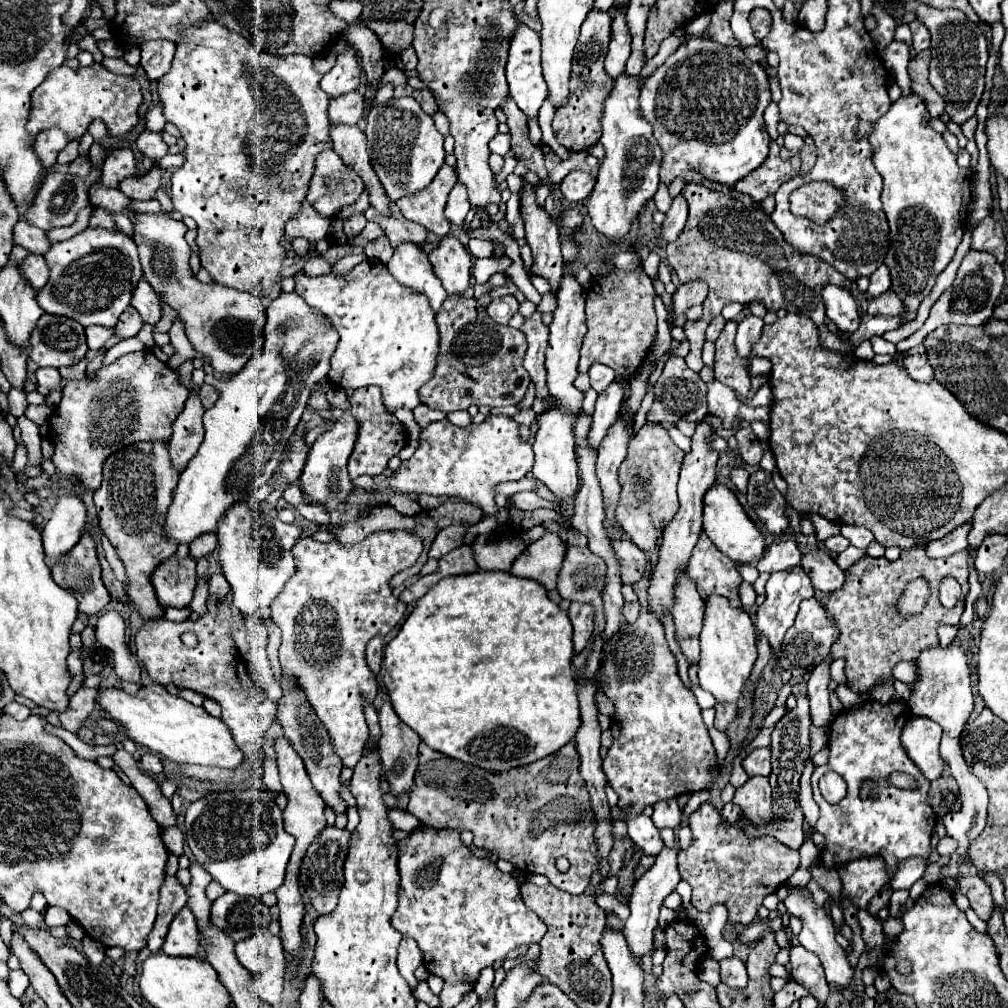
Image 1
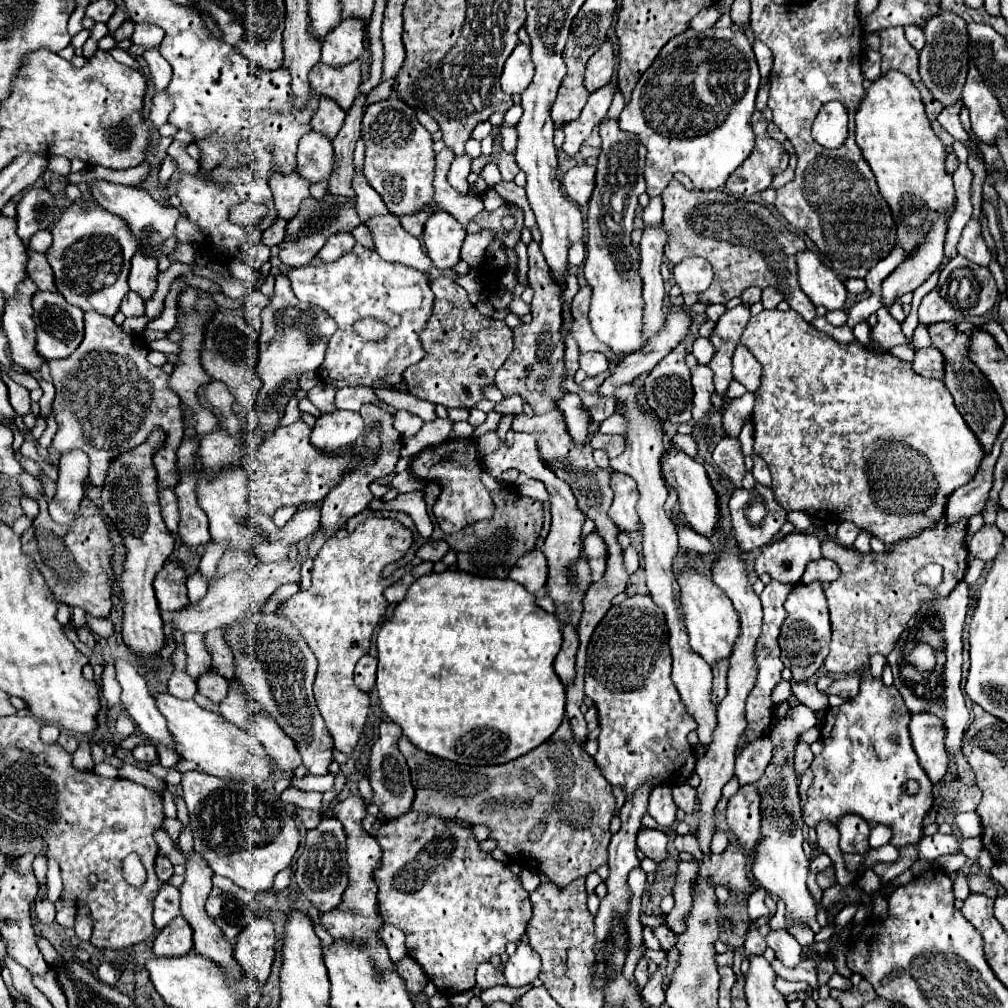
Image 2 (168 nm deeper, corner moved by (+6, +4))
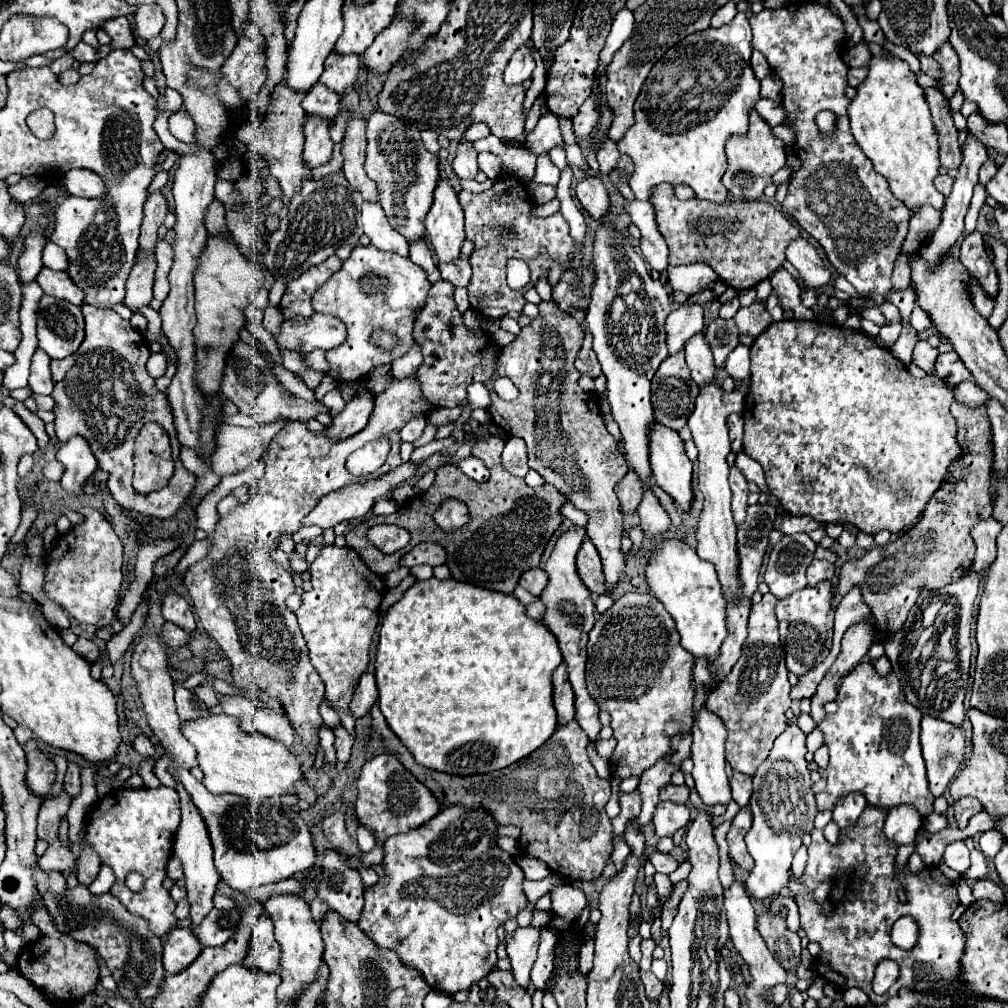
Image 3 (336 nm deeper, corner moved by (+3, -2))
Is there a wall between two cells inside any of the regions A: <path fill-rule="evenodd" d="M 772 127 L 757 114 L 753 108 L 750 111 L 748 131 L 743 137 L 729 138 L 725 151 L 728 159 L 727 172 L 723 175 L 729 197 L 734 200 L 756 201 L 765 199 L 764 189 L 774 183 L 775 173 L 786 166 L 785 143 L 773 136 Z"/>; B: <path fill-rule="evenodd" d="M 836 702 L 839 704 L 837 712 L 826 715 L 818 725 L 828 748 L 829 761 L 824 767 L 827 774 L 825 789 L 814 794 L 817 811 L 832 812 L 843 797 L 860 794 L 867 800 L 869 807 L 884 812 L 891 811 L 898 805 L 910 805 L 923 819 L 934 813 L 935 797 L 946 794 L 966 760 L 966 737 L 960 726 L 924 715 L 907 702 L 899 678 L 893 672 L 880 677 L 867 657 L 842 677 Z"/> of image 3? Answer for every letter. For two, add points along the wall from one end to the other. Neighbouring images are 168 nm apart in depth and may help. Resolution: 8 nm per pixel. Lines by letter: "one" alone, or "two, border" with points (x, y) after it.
A: one
B: two, border (924, 715), (919, 721), (919, 744), (925, 765), (928, 790), (935, 796)

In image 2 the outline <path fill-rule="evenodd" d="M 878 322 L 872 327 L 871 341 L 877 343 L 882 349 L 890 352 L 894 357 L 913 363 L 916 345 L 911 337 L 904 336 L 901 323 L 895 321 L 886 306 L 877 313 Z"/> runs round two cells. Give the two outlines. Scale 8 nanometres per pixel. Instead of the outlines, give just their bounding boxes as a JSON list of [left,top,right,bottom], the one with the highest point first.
[[871,306,916,352],[890,345,915,364]]

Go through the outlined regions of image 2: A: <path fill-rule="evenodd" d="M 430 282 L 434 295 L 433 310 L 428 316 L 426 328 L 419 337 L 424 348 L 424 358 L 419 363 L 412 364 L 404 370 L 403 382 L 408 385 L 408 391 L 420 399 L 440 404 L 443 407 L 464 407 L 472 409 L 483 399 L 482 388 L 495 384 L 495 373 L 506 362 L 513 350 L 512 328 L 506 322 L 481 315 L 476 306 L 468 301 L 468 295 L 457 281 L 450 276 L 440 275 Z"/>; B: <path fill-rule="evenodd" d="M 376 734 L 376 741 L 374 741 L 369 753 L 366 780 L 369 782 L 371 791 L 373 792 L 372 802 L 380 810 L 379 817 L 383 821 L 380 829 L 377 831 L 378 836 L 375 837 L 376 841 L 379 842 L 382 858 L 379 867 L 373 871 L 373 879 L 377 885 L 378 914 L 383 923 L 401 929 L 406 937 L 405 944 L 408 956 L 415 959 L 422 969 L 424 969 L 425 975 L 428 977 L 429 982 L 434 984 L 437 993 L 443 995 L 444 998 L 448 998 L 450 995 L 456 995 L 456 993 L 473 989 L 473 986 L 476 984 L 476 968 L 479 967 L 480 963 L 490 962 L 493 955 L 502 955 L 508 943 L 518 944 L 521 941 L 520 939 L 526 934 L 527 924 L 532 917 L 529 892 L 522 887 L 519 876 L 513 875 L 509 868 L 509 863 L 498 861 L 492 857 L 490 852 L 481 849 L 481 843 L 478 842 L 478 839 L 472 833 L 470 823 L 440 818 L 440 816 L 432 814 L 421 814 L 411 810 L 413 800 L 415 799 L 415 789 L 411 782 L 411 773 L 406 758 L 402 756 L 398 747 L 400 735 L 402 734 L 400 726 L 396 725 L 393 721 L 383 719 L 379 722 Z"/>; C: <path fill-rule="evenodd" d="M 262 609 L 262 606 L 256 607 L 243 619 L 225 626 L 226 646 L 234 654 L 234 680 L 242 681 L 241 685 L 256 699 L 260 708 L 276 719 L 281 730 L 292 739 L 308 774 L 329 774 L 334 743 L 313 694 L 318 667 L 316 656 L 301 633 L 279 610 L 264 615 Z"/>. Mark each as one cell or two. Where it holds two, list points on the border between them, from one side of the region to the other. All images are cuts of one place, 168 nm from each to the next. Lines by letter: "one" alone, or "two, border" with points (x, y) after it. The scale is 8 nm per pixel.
A: one
B: two, border (410, 810), (397, 817), (382, 820)
C: one

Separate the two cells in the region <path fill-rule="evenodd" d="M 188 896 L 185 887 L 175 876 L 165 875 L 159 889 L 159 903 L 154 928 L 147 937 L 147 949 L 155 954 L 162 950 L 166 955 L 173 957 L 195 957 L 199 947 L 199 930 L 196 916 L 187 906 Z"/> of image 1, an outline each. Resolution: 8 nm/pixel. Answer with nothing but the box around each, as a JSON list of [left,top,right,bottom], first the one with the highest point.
[[147,875,188,954],[161,906,199,957]]

